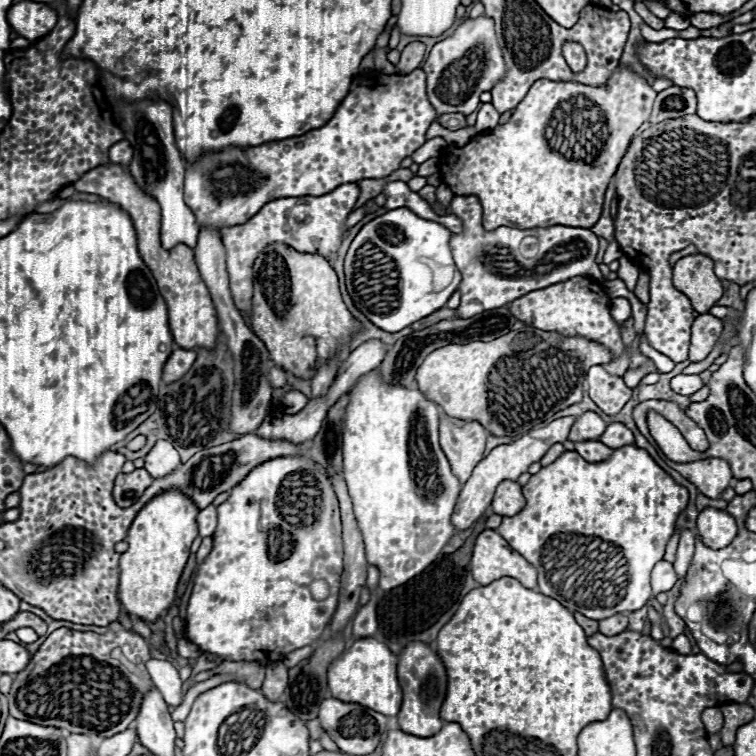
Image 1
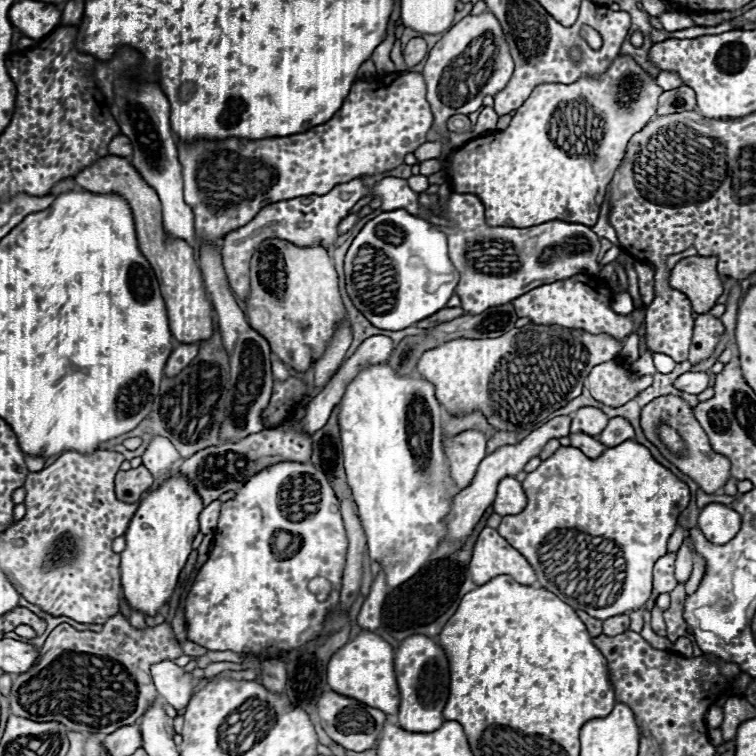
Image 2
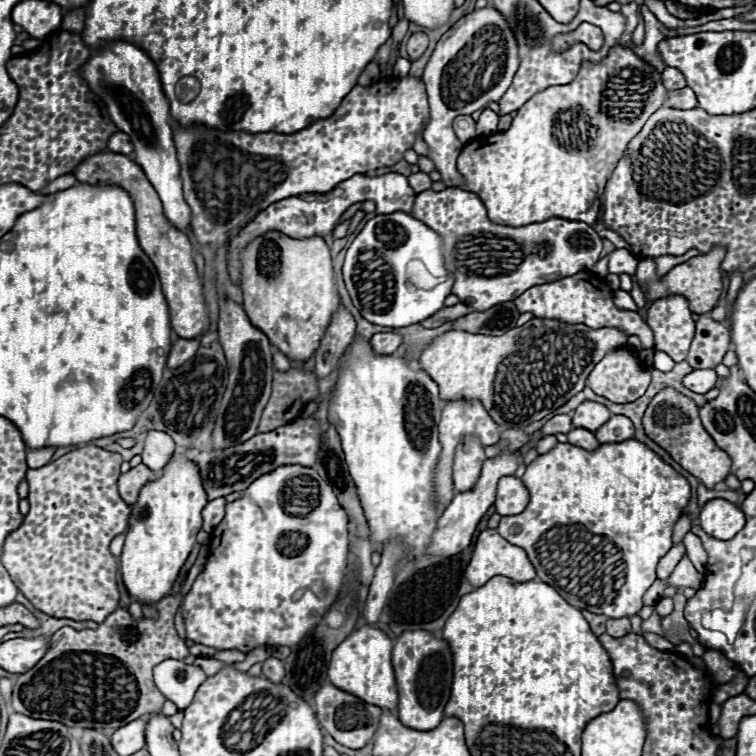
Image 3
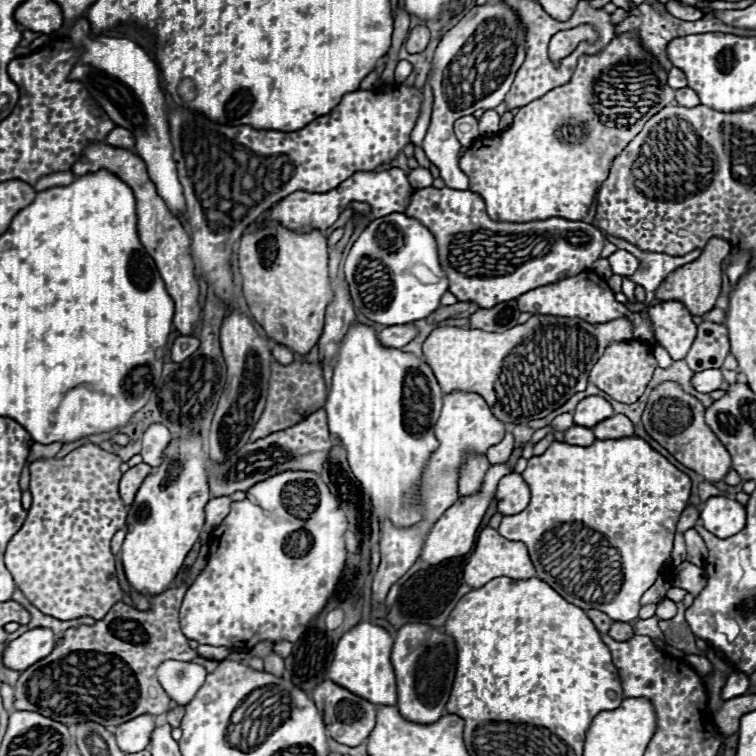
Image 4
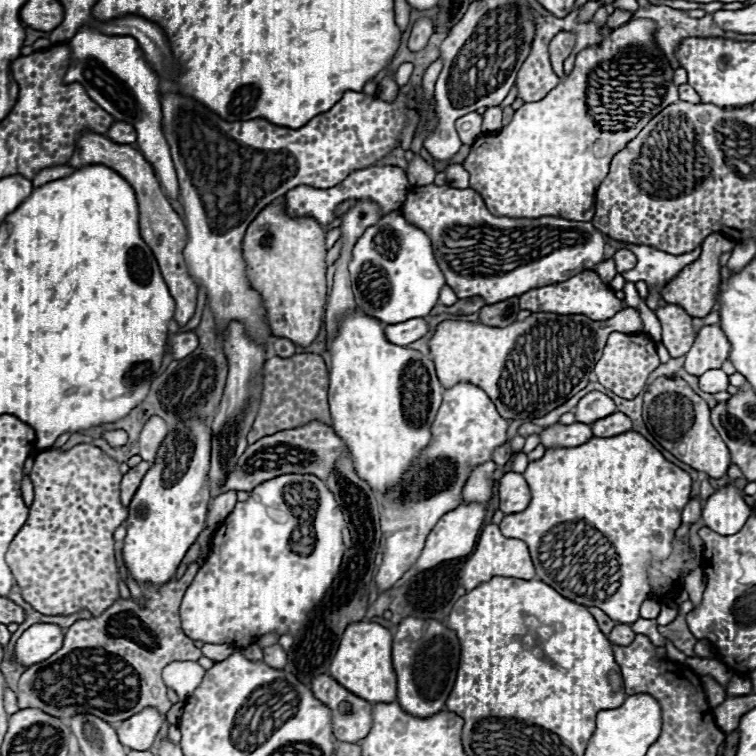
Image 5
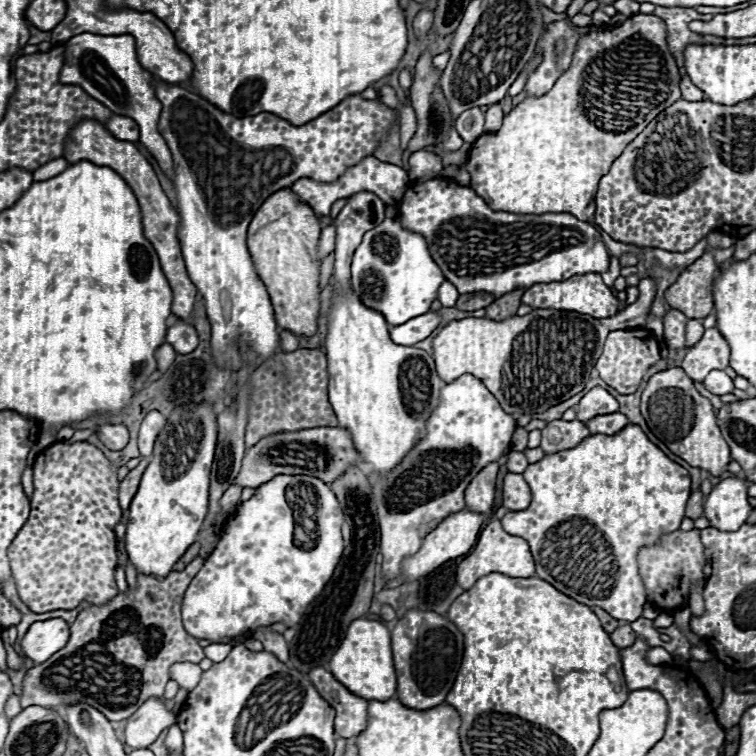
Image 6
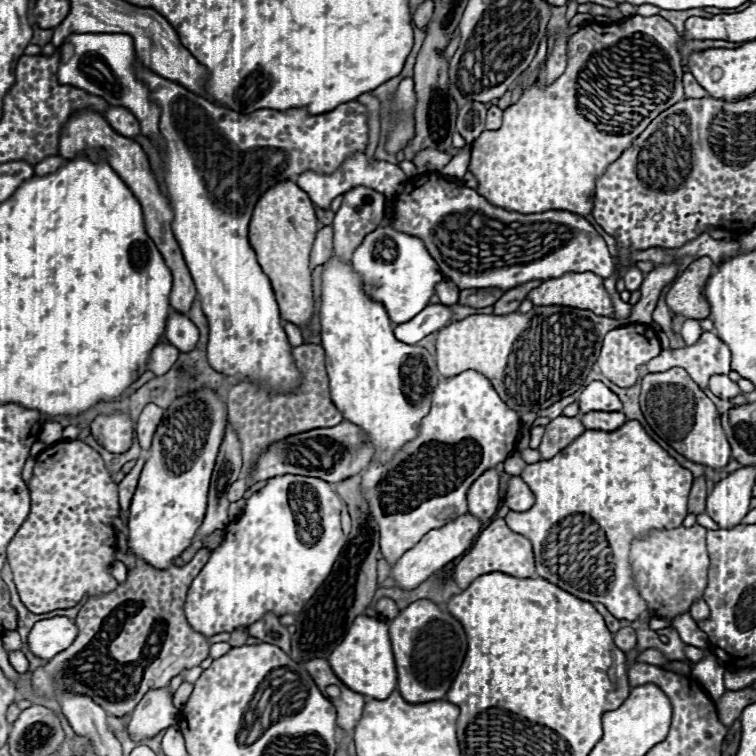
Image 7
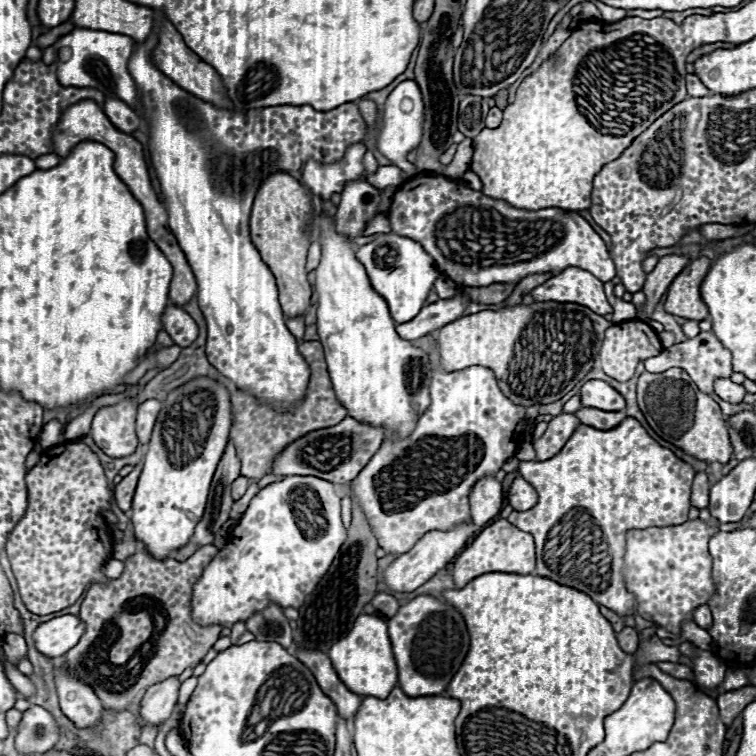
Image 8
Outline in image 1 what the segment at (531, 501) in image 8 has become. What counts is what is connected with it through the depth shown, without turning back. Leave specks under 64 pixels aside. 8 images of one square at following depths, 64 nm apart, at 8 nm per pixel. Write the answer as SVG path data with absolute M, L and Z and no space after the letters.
M504 480L496 488L496 496L492 500L492 510L494 514L500 516L514 516L524 508L526 500L522 496L522 486L514 480Z

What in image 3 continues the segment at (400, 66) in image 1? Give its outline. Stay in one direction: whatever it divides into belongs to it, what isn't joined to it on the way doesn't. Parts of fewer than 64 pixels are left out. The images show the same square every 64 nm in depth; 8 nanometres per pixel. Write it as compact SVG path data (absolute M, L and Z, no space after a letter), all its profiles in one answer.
M416 32L416 34L412 34L410 40L408 40L408 46L406 46L408 56L410 56L412 60L420 58L426 48L428 48L428 36L426 36L426 32Z

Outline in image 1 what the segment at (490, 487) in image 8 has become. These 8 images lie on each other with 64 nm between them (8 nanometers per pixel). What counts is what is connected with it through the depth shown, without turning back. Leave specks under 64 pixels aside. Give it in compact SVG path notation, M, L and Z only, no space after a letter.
M440 412L440 446L452 464L452 472L464 484L476 464L484 458L484 444L488 432L478 422L456 424L458 420L448 418Z

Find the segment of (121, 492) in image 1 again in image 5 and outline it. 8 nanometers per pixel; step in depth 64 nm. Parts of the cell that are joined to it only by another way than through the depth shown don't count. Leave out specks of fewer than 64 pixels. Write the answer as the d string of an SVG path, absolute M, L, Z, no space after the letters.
M142 460L136 468L130 468L130 472L124 474L124 478L122 478L122 486L120 486L120 488L122 488L122 494L120 494L122 506L128 506L128 504L130 504L132 496L136 494L138 486L140 486L140 482L142 482L142 476L146 474L148 468L150 468L150 464Z

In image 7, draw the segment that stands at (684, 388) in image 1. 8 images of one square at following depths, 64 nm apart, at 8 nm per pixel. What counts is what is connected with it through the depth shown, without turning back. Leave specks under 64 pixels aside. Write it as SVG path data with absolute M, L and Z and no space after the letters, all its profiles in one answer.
M716 374L710 378L710 390L718 396L718 398L724 398L724 400L730 400L730 398L736 398L742 394L742 390L738 388L736 382L732 382L726 374Z

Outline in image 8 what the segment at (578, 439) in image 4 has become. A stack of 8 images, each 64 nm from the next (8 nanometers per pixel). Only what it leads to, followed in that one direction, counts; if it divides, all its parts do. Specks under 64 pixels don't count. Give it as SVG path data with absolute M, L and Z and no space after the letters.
M560 414L548 422L548 430L534 442L536 460L548 460L568 442L580 420L574 414Z

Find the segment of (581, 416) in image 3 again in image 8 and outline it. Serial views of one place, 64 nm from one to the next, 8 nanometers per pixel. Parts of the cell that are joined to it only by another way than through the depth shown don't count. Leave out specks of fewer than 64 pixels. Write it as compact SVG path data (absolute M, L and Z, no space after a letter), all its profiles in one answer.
M588 380L582 386L580 396L582 396L582 406L588 406L588 408L598 408L606 412L618 412L626 408L626 402L620 396L620 392L616 392L604 380Z

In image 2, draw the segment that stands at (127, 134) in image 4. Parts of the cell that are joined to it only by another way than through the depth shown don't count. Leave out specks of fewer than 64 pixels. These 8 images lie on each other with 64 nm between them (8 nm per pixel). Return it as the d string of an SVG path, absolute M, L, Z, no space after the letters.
M118 134L110 140L108 144L108 152L114 154L114 156L122 156L122 158L128 158L132 154L132 146L130 146L130 140L124 136L124 134Z

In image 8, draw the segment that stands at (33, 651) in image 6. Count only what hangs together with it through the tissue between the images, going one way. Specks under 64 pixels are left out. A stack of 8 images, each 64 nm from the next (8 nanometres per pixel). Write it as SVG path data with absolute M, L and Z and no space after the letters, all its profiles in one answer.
M66 614L40 624L38 630L34 632L34 640L36 648L44 656L58 658L64 656L64 652L68 652L70 648L74 648L80 642L82 634L84 634L84 622L80 620L80 616Z

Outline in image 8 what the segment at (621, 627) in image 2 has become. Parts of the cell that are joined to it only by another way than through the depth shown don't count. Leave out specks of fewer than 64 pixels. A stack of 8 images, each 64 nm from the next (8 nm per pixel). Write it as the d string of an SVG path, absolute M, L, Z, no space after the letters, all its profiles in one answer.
M624 628L618 632L618 644L626 654L634 654L638 648L638 632L634 628Z

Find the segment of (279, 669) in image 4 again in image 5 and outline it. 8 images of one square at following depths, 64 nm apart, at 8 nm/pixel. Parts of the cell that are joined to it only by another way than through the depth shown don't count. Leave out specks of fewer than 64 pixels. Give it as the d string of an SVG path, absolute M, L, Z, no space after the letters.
M276 642L272 646L264 648L264 660L274 666L274 668L284 668L286 666L286 652L282 650L282 646Z

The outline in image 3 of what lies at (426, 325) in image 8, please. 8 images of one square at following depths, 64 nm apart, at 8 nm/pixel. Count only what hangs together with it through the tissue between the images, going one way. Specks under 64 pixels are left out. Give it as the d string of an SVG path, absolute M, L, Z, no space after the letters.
M380 332L380 334L374 334L370 342L378 354L394 354L398 346L404 342L404 338L398 332Z

